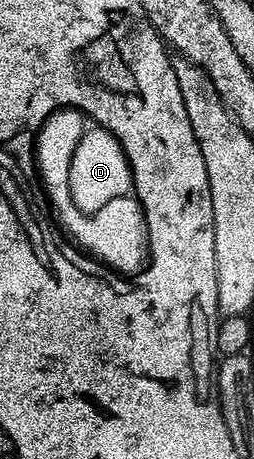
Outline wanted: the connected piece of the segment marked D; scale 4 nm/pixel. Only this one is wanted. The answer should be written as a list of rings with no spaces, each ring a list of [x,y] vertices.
[[[87,115],[81,117],[81,134],[77,134],[77,142],[73,142],[73,150],[69,150],[69,166],[65,166],[65,190],[69,190],[69,202],[77,206],[77,214],[85,214],[85,218],[97,218],[109,202],[129,202],[133,197],[133,171],[125,159],[119,140],[103,124]]]

